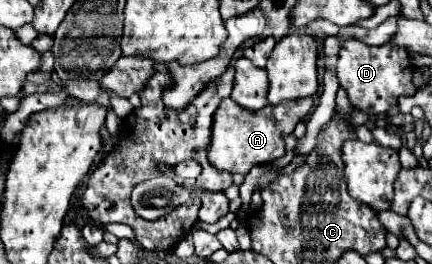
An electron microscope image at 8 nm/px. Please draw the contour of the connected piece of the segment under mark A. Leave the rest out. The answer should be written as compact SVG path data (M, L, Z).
M230 98L222 100L212 126L212 148L208 148L208 160L212 160L212 166L216 166L218 170L226 170L232 174L248 174L250 168L256 164L282 158L286 152L284 138L294 132L298 122L304 122L310 116L310 110L314 110L312 98L288 100L276 106L268 104L256 112L236 106Z

